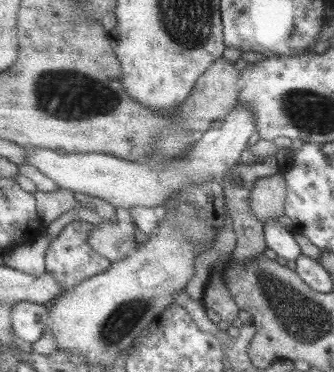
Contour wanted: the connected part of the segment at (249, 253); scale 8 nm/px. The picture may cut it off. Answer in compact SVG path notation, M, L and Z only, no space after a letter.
M275 155L263 159L262 163L254 163L252 165L243 165L237 163L231 170L227 170L225 175L221 177L221 185L225 193L225 204L229 208L229 215L232 219L232 228L236 235L236 244L232 251L232 261L237 265L243 265L245 261L253 261L257 255L261 255L267 246L264 244L264 237L261 233L262 224L256 215L253 215L249 207L249 192L253 188L253 184L257 179L263 177L270 177L270 175L277 174L281 167L277 164Z

